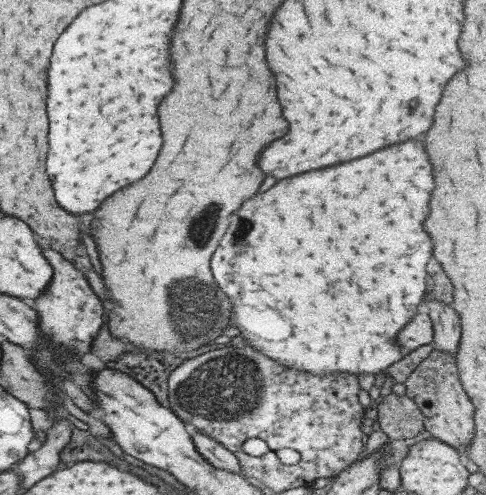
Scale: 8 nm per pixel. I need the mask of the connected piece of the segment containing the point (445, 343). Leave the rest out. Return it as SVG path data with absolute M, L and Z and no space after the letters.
M431 292L427 296L429 298L425 298L424 304L429 309L427 316L433 325L433 348L455 355L461 334L458 314L451 306L433 301Z

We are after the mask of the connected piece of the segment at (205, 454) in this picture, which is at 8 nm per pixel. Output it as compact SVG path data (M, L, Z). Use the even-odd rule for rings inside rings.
M184 423L184 429L188 432L195 450L203 457L203 460L219 470L240 472L238 460L232 452L223 448L216 440L197 432L193 424Z

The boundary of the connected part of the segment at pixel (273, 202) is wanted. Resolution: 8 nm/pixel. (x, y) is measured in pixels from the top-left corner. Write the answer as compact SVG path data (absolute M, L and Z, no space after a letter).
M407 140L401 144L381 148L379 152L367 154L351 162L335 164L331 168L321 168L315 172L305 172L299 176L291 176L287 180L277 180L269 190L255 194L251 200L243 202L229 216L229 226L209 262L217 286L231 298L231 326L237 326L241 330L241 336L249 342L249 346L255 346L255 349L275 362L293 367L297 371L307 371L308 374L314 375L347 373L355 376L359 373L372 374L385 371L390 364L405 355L400 353L395 338L399 330L405 326L405 322L417 314L417 304L425 294L425 276L427 276L425 264L431 258L431 240L423 232L421 222L427 216L427 200L431 196L431 190L433 190L431 164L427 160L423 144L417 140Z

